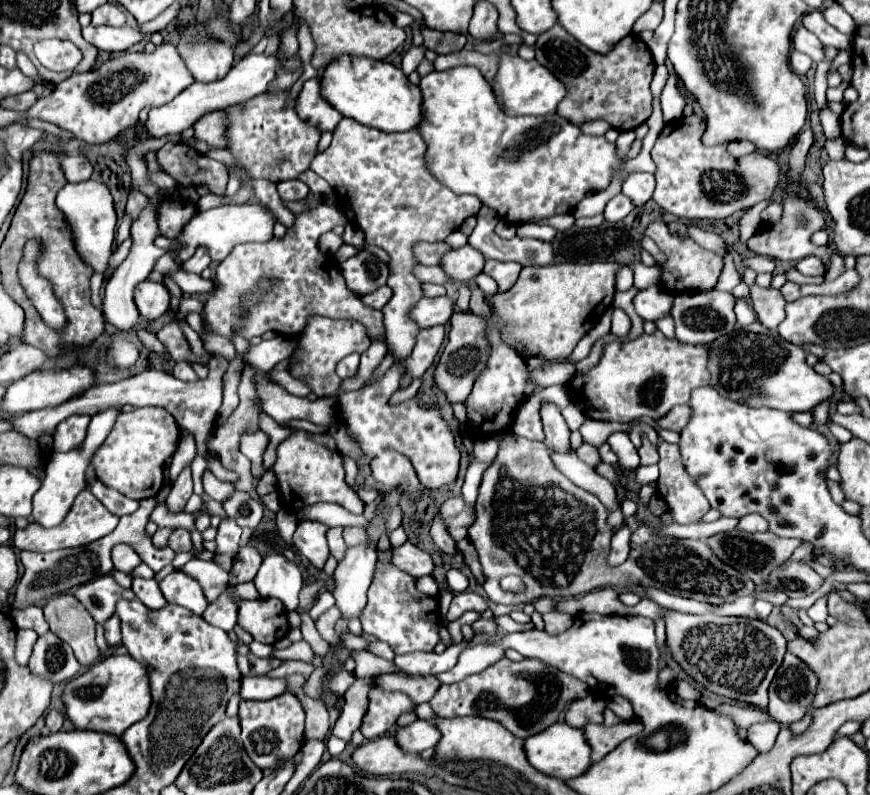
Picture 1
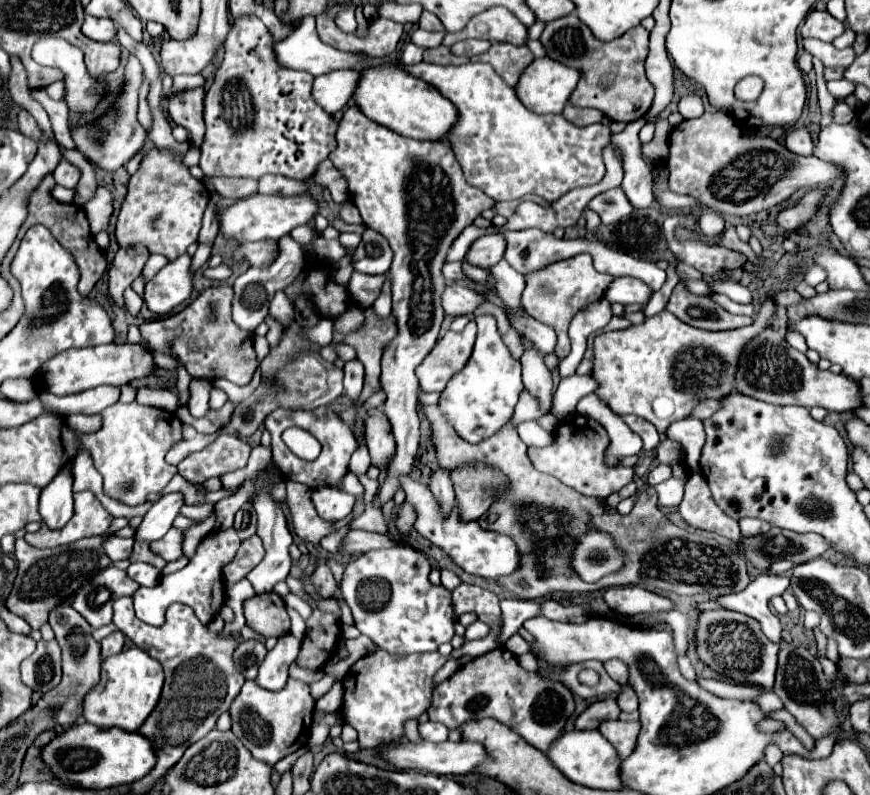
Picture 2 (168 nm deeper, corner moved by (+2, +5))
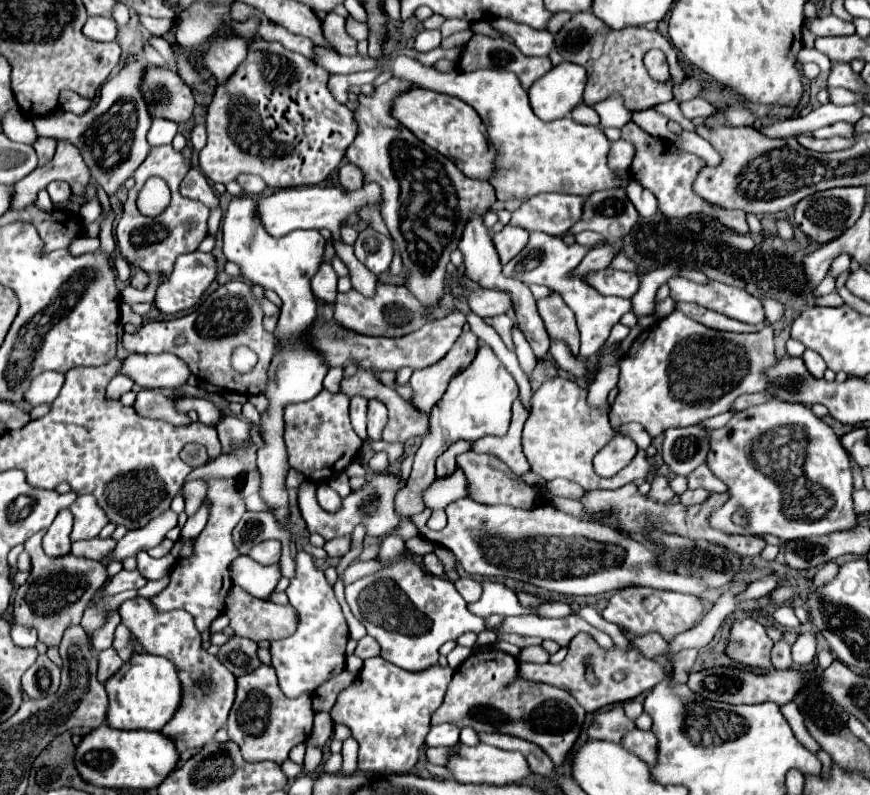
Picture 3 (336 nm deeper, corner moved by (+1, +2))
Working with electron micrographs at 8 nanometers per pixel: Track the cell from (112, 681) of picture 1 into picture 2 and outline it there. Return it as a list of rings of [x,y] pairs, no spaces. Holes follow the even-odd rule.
[[[139,647],[121,651],[119,655],[107,657],[101,665],[99,685],[85,697],[83,715],[97,727],[119,727],[125,731],[137,731],[155,709],[163,689],[163,667],[157,659],[147,657]]]

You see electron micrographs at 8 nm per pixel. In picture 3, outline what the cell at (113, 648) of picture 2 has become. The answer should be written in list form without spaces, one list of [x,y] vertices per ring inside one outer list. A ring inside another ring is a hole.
[[[106,648],[102,652],[98,652],[98,680],[104,684],[108,676],[112,676],[120,666],[122,666],[122,658],[118,656],[118,652],[114,648]]]

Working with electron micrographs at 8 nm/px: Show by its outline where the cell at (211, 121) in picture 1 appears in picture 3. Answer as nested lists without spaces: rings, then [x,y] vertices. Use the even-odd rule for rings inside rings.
[[[150,66],[142,80],[142,94],[148,102],[150,114],[160,118],[178,118],[178,122],[192,118],[196,106],[192,88],[168,68]]]

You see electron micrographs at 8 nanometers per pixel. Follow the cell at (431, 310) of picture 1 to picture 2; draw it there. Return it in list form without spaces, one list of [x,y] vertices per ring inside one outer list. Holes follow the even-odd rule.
[[[461,283],[451,285],[445,289],[443,293],[443,309],[447,315],[471,315],[481,303],[483,303],[483,295],[479,295],[479,291],[463,287]]]

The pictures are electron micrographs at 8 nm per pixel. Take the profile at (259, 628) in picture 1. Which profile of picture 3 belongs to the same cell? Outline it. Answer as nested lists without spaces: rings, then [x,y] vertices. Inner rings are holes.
[[[232,586],[230,594],[226,596],[226,616],[230,618],[230,626],[234,628],[236,636],[250,638],[254,642],[262,640],[282,640],[296,632],[296,610],[292,606],[278,606],[270,600],[260,600],[248,594],[246,590],[240,590],[240,586]]]

